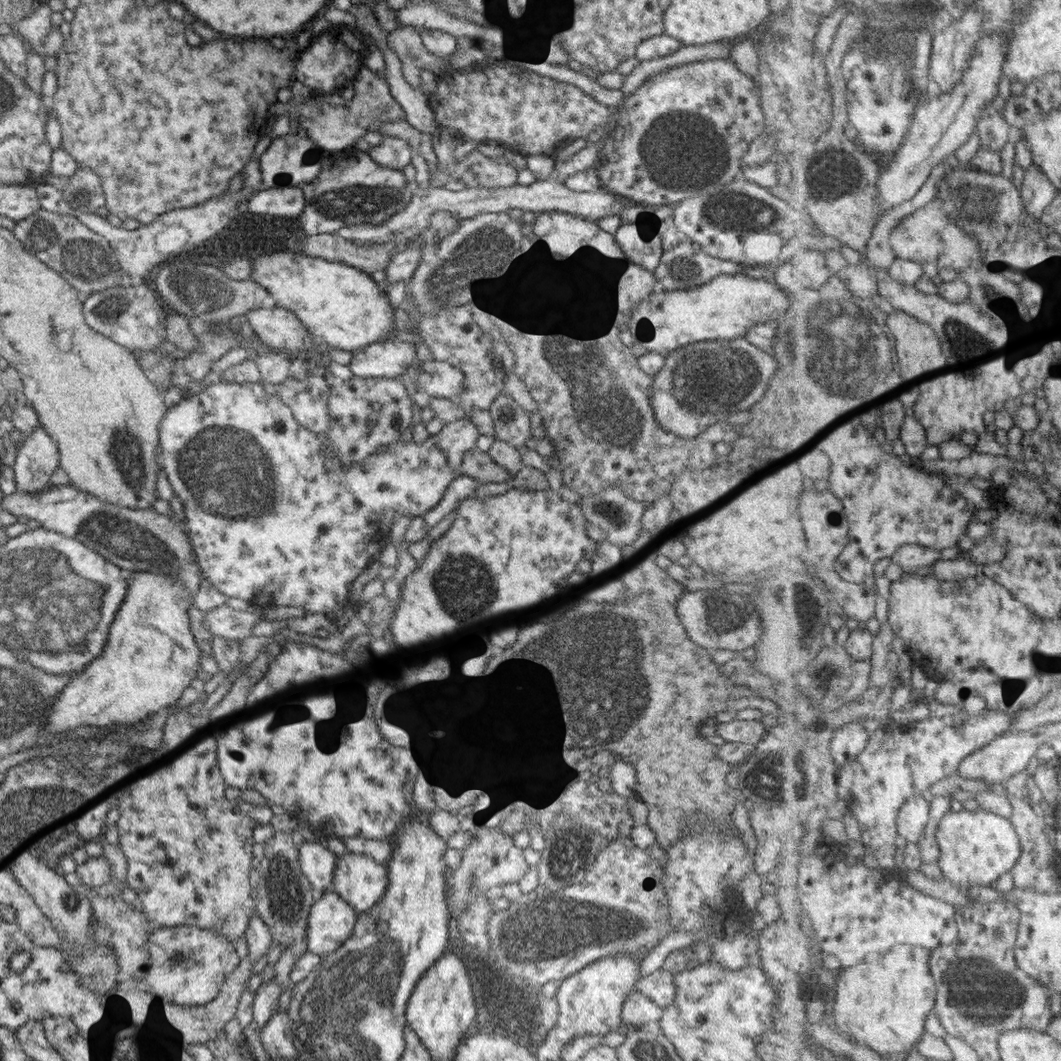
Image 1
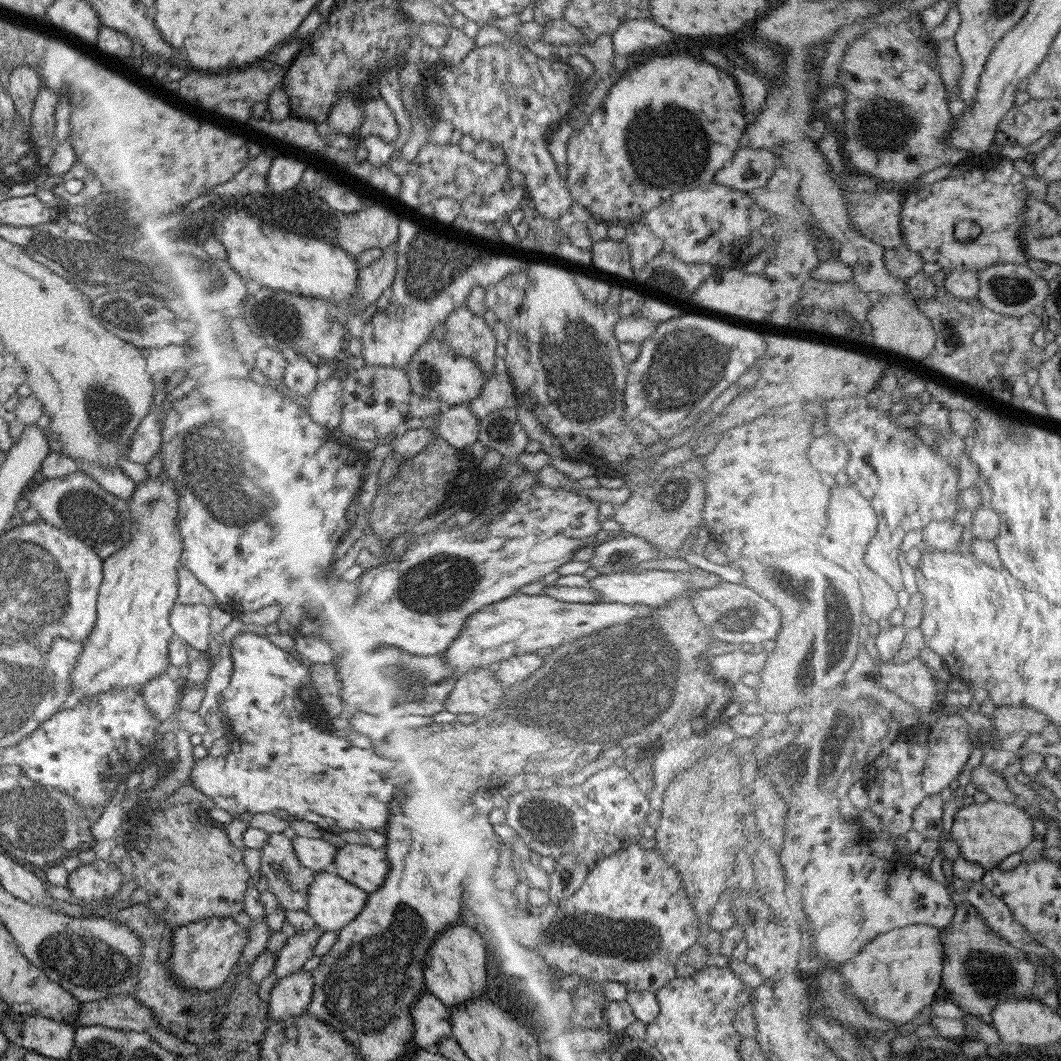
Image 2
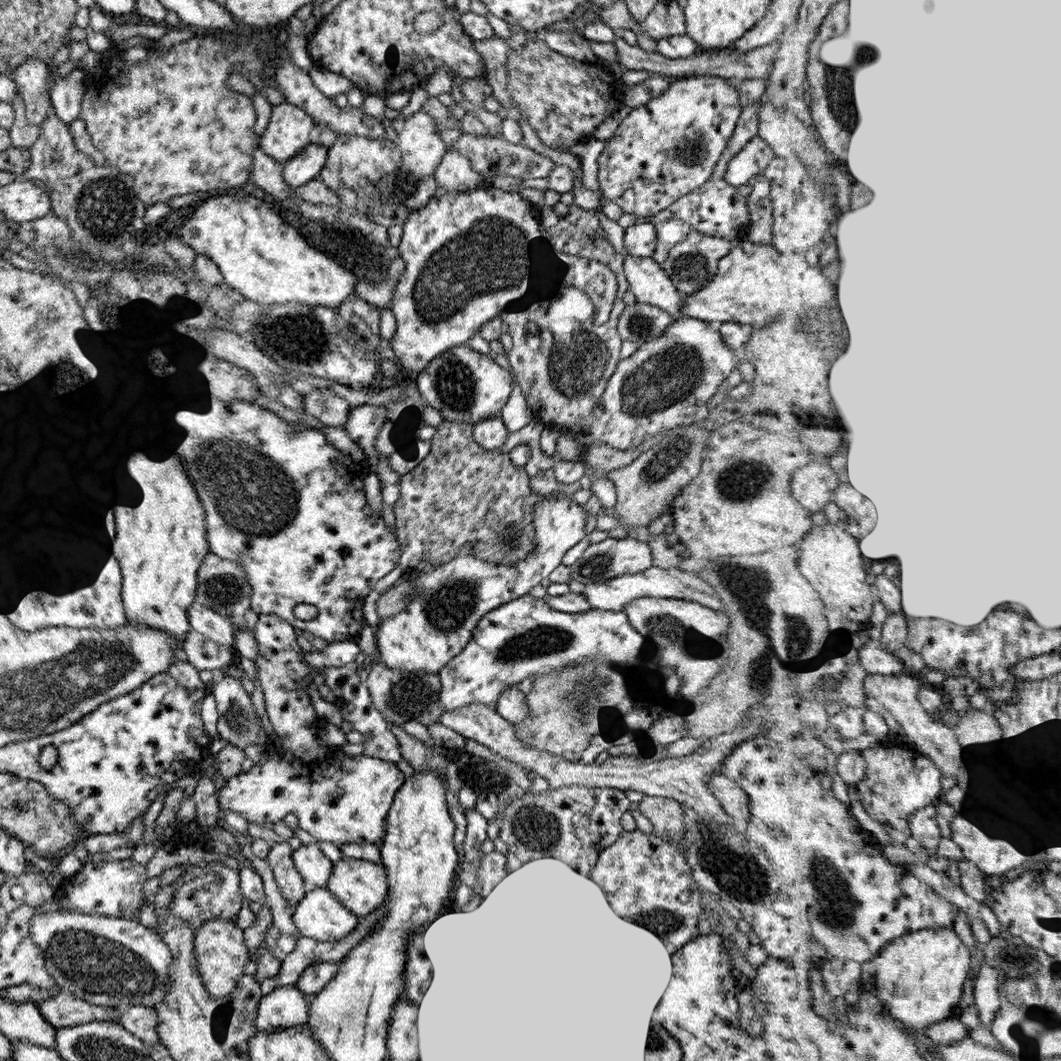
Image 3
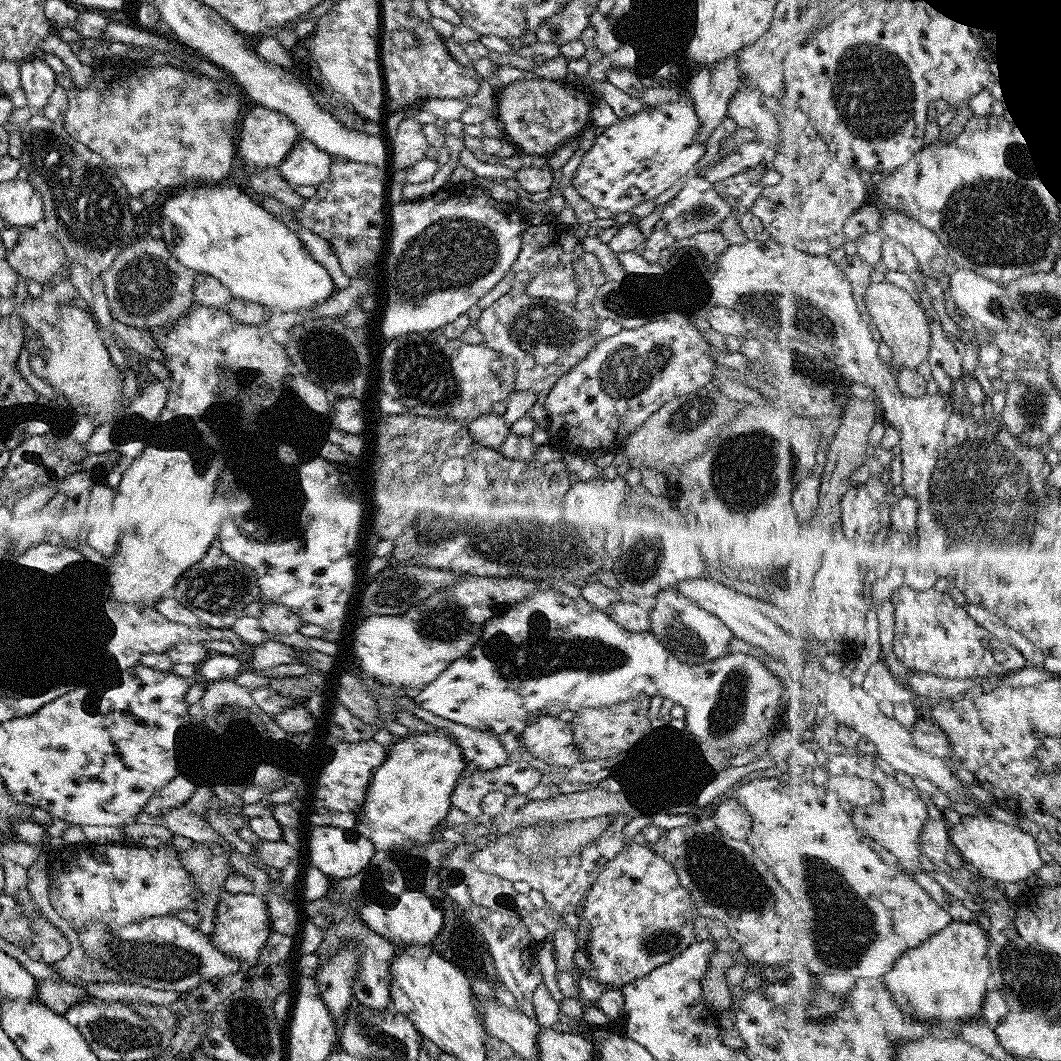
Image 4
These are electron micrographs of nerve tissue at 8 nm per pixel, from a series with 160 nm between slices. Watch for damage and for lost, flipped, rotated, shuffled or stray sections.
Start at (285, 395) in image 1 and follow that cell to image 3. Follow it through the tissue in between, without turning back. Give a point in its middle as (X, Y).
(363, 425)

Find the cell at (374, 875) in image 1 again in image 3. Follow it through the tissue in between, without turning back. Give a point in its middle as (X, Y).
(361, 886)

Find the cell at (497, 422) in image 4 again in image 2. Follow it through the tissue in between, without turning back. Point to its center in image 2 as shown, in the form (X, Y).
(457, 425)

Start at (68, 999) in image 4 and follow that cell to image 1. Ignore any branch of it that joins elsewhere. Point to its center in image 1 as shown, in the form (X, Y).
(197, 1025)

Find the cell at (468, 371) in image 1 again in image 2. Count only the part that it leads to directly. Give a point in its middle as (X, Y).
(469, 336)

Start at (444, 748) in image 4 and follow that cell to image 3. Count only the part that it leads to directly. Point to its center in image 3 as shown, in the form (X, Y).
(418, 855)

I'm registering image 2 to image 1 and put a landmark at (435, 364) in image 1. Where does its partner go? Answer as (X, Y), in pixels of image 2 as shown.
(433, 358)

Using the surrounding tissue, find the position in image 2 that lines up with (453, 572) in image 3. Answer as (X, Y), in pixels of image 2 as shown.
(433, 569)

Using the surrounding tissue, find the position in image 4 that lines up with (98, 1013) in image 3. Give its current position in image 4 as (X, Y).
(121, 996)

